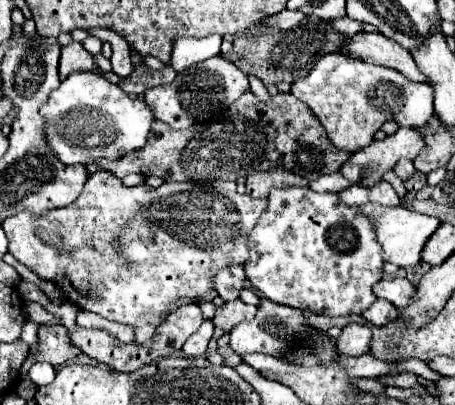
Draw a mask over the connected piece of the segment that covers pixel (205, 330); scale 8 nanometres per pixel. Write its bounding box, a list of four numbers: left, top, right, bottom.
[183,320,213,358]

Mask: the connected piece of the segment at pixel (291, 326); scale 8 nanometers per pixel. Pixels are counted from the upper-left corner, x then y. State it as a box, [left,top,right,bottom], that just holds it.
[229,298,307,356]

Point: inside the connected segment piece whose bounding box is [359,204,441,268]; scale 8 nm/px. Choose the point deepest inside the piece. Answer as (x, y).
(403, 234)

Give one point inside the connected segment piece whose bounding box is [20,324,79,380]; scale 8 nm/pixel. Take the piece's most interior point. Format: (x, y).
(53, 345)

